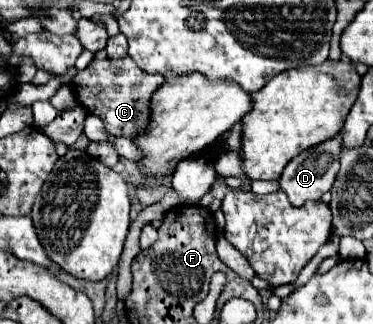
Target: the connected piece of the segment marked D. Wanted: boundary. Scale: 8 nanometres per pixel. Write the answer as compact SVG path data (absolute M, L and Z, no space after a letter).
M333 137L329 141L323 141L323 143L315 145L315 147L309 147L307 151L299 153L295 159L289 161L289 165L285 167L279 183L281 183L281 189L287 193L287 197L293 205L301 205L309 199L321 199L321 195L327 193L333 187L335 177L339 173L341 151L343 151L341 139Z

